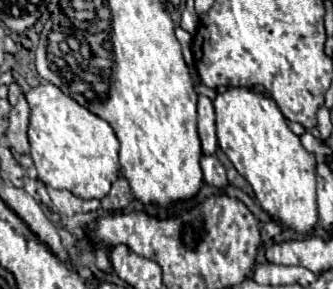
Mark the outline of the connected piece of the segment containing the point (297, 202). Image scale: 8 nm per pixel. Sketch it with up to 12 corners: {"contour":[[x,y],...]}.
{"contour":[[226,87],[218,145],[256,201],[316,221],[316,157],[272,95]]}

